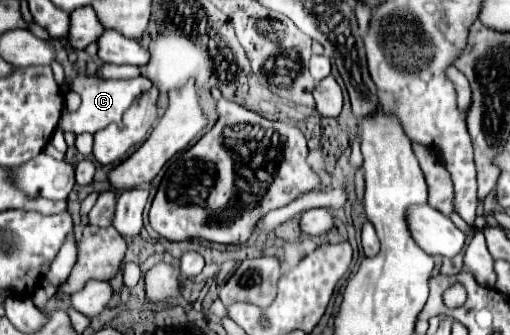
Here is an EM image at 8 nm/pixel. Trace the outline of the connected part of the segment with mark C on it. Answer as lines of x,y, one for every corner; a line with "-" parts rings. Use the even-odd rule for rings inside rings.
76,74
70,80
70,90
76,92
82,98
82,104
76,112
70,112
60,120
60,128
64,132
72,132
72,134
78,136
78,134
84,134
84,132
96,134
98,130
106,128
112,122
122,124
122,116
124,116
126,108
130,108
130,104
136,100
136,96
140,96
142,92
146,92
150,88
152,88
152,84
144,76
130,78
130,80
114,80
114,78
100,78
96,74
92,74
92,76

